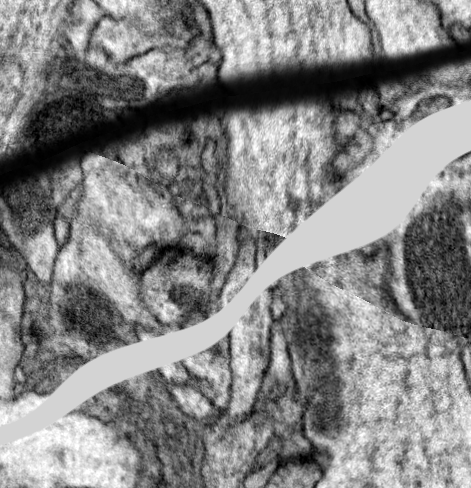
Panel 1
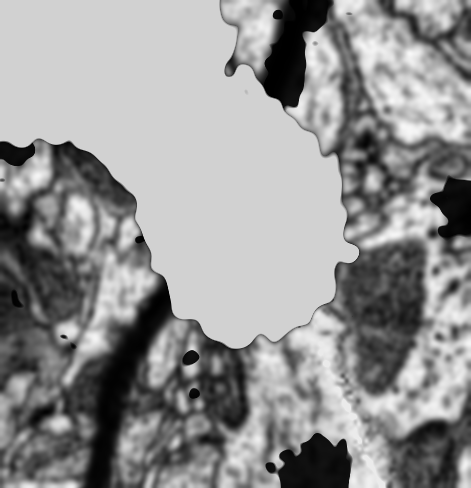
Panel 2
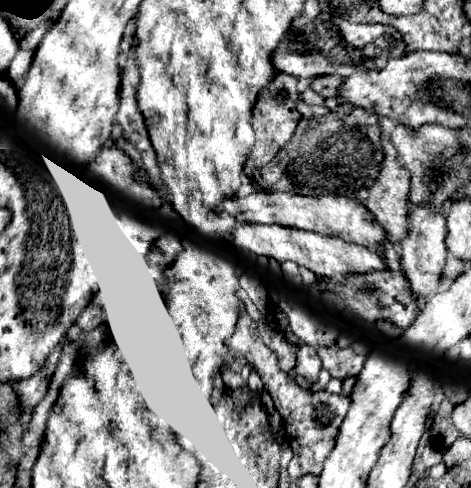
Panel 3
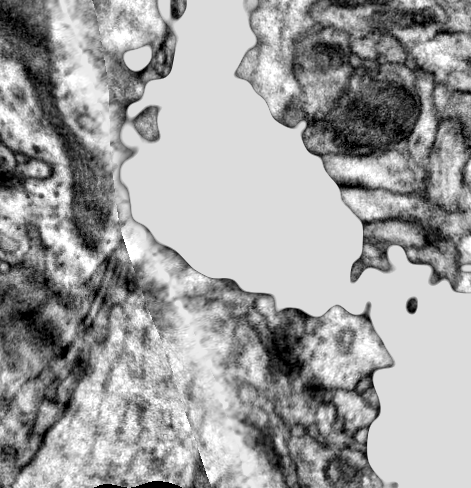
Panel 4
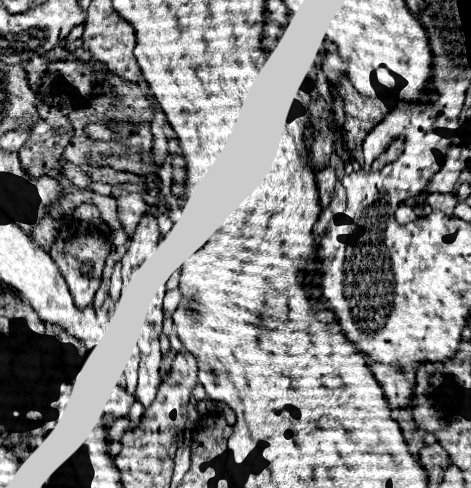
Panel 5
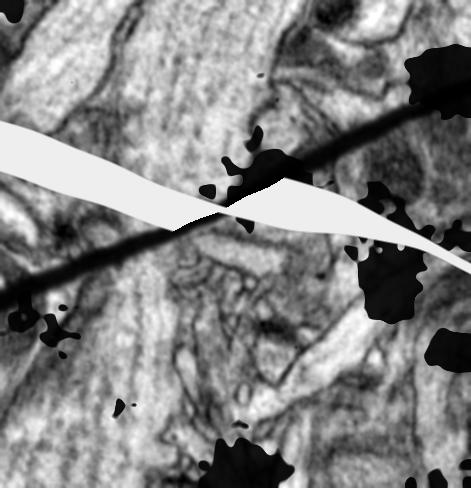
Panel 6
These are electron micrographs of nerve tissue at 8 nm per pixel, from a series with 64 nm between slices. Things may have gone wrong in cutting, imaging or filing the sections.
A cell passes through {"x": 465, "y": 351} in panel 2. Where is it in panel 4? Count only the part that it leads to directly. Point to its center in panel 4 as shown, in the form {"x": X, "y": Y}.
{"x": 96, "y": 195}

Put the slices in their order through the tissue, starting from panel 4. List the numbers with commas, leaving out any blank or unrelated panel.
4, 3, 6, 5, 1, 2

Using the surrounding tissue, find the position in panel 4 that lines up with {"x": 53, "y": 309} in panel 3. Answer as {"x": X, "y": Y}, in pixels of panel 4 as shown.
{"x": 98, "y": 239}

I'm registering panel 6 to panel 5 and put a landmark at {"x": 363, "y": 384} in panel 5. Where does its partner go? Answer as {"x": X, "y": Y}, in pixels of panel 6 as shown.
{"x": 4, "y": 446}

